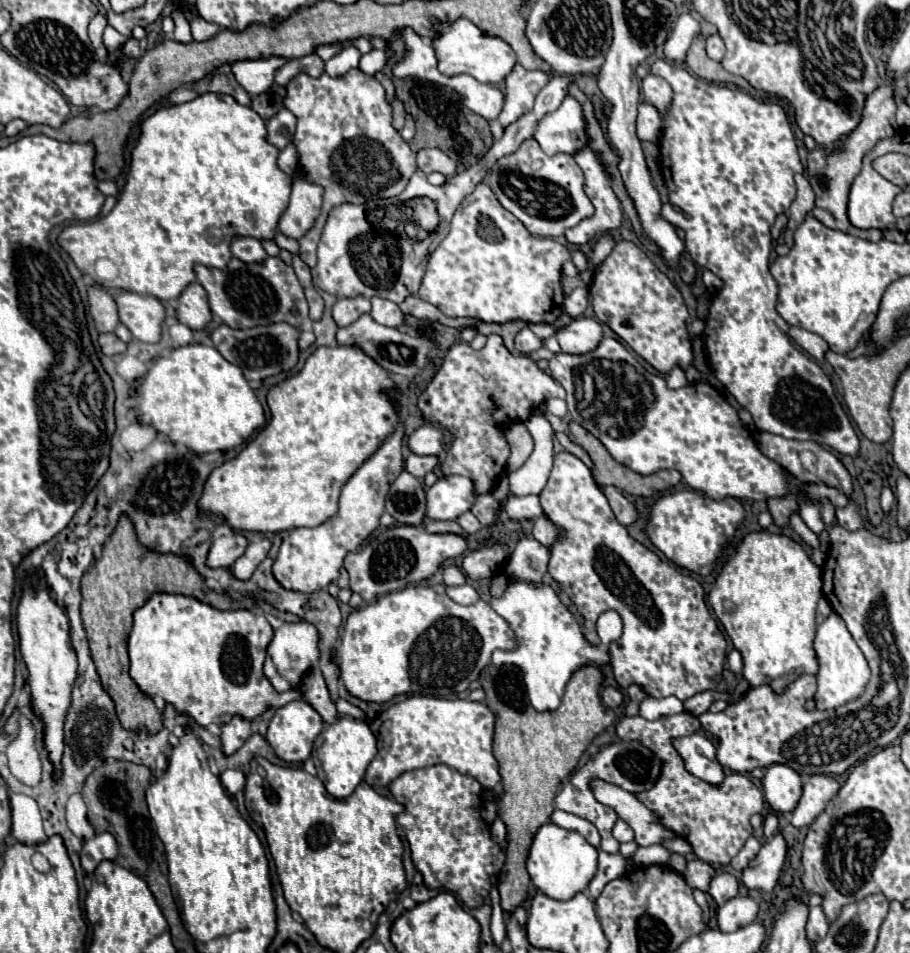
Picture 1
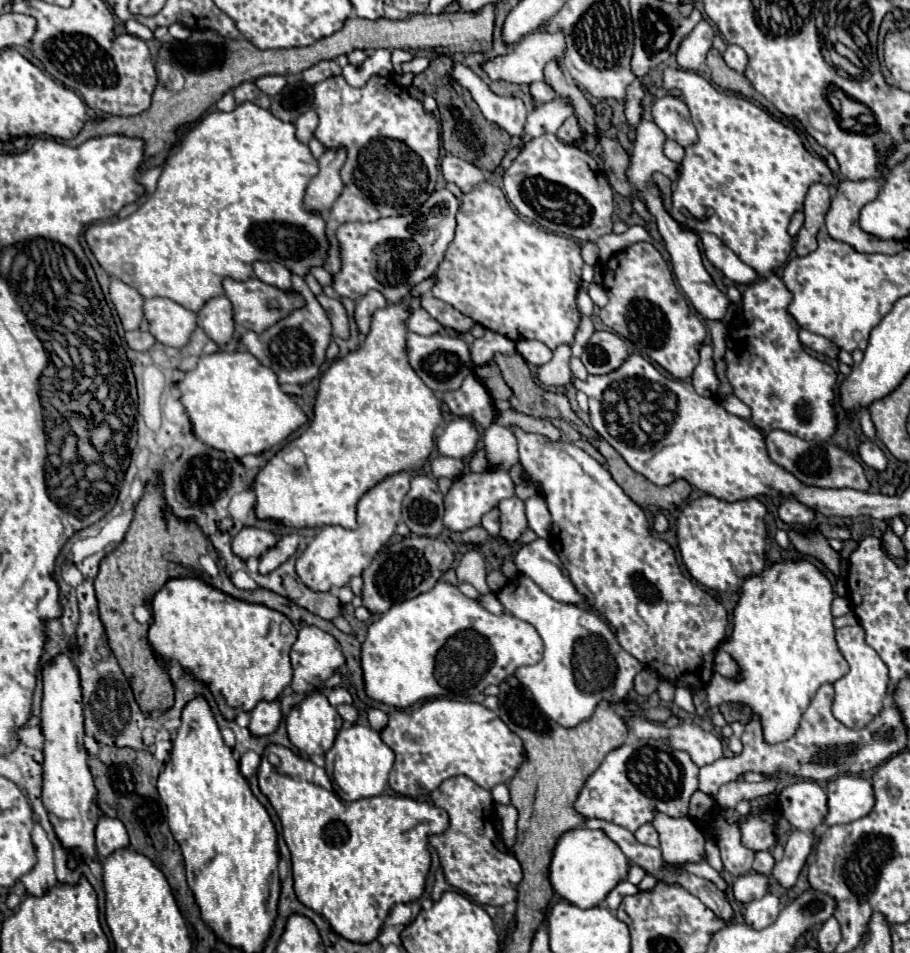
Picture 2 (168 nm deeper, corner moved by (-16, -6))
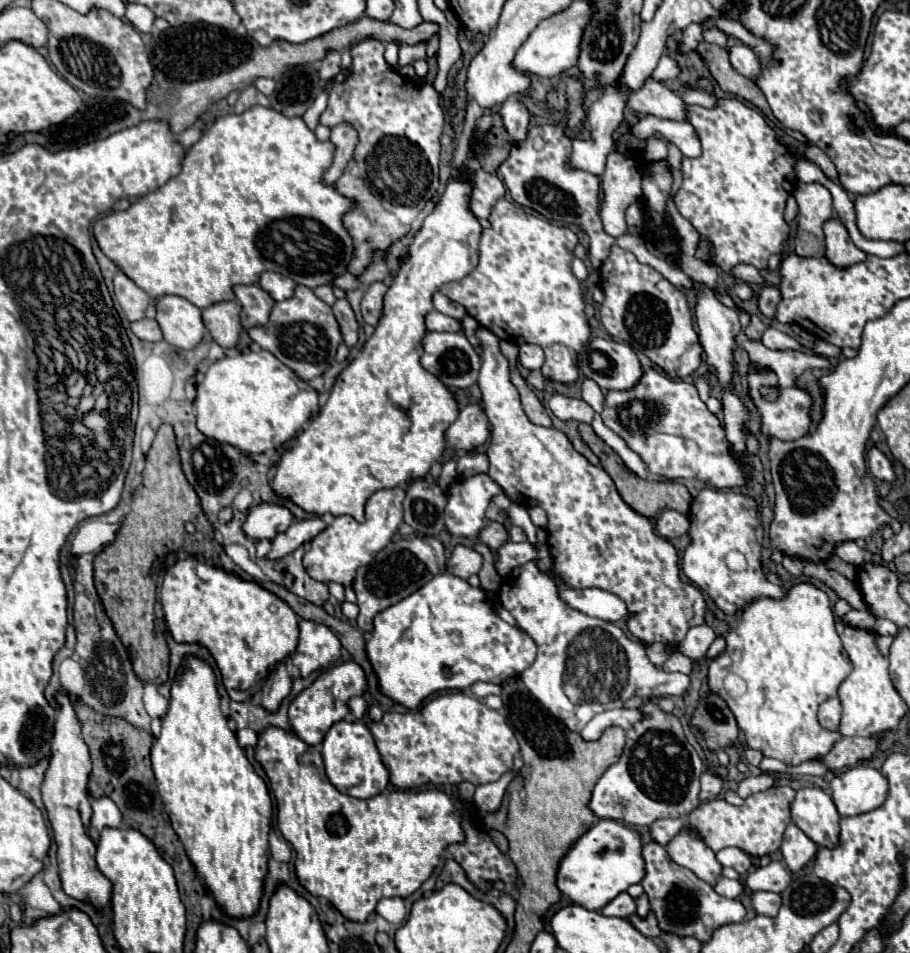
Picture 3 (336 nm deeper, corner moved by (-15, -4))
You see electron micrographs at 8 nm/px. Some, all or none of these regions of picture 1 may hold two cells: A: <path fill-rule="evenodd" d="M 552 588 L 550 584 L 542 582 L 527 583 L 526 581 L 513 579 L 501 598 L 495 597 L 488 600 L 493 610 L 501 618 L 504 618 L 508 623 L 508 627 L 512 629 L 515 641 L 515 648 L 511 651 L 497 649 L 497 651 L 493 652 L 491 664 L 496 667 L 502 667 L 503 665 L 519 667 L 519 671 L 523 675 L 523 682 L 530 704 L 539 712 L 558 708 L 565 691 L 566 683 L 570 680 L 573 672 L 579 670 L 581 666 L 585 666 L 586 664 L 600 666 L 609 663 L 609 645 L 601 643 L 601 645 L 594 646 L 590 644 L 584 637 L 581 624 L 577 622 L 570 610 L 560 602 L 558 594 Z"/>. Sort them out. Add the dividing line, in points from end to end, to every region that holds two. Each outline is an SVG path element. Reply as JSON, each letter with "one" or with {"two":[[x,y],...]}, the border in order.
{"A":"one"}

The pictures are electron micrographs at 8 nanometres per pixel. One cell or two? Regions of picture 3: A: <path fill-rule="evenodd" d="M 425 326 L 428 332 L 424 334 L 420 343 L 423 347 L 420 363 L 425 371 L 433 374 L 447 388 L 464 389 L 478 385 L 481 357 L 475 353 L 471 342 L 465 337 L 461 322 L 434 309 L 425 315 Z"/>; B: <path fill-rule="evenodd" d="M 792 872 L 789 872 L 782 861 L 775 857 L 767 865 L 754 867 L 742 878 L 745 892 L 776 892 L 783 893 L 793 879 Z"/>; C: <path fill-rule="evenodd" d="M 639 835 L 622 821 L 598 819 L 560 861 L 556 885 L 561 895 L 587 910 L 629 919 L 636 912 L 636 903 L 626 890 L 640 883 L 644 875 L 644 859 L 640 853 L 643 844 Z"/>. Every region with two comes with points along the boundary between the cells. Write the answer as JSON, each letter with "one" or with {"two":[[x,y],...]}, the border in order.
{"A":{"two":[[428,331],[445,331],[461,331]]},"B":"one","C":{"two":[[625,891],[620,891],[599,910]]}}

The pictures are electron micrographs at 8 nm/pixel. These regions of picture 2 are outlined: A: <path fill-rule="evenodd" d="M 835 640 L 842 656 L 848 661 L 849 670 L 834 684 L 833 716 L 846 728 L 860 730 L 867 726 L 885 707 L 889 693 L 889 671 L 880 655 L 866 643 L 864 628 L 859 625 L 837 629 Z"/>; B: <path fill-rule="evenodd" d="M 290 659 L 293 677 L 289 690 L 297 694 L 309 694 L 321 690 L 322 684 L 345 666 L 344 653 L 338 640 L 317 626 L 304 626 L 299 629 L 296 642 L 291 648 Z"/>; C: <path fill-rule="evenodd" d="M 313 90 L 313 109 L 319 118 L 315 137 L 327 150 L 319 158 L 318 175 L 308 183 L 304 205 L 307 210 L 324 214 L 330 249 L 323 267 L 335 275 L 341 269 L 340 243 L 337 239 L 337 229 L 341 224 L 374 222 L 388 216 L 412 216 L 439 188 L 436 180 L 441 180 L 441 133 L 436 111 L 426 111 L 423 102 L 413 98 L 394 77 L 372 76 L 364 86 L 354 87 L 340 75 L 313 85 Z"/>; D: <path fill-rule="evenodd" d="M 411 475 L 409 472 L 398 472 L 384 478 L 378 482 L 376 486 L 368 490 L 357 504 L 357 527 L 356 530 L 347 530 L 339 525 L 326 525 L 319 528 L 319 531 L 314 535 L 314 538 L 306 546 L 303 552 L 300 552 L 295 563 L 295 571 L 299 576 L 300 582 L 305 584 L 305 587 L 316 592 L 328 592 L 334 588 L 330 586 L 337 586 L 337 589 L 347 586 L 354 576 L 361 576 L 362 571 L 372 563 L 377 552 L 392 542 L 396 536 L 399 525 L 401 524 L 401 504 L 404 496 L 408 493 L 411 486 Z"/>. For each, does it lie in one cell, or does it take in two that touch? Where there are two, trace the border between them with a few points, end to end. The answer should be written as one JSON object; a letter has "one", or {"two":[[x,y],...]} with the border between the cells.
{"A":"one","B":"one","C":{"two":[[327,149],[343,146],[346,149],[346,157],[339,172],[343,187],[325,214]]},"D":"one"}

